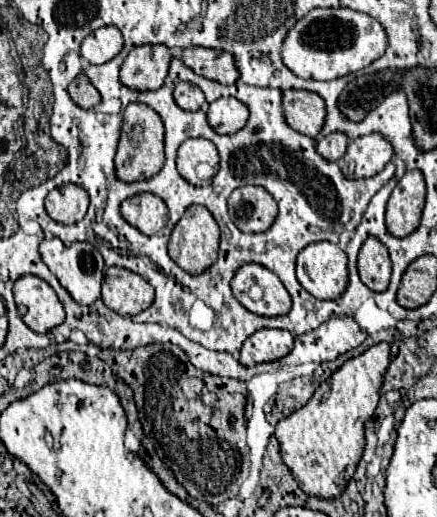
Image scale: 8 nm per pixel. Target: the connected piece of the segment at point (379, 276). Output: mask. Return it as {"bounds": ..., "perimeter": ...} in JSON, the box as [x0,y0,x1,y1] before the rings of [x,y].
{"bounds":[358,237,392,293],"perimeter":[[[368,237],[358,253],[358,273],[362,283],[374,291],[384,293],[390,285],[392,261],[388,257],[388,249],[374,237]]]}

